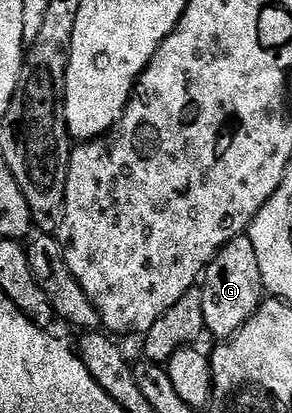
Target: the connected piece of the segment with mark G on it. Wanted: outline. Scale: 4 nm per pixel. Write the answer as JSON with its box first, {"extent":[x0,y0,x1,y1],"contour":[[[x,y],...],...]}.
{"extent":[201,237,265,340],"contour":[[[250,237],[229,240],[213,256],[201,275],[201,308],[205,312],[203,325],[215,340],[226,340],[239,331],[263,303],[265,291],[261,280],[261,267],[257,265],[257,252],[253,252]]]}

